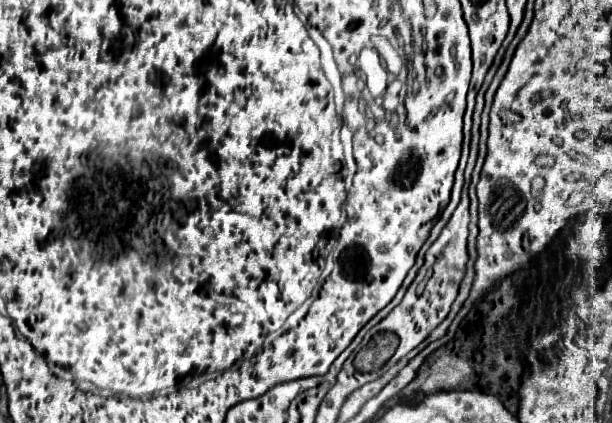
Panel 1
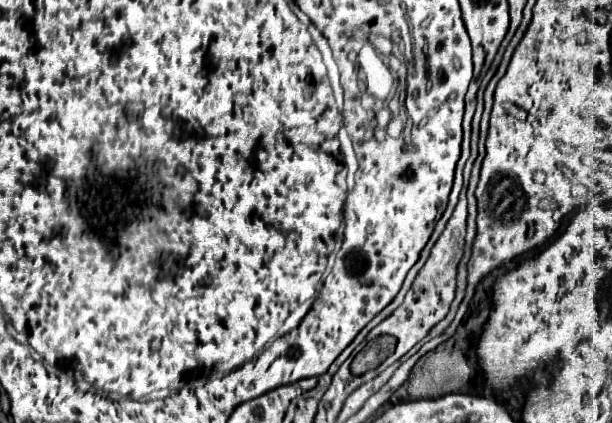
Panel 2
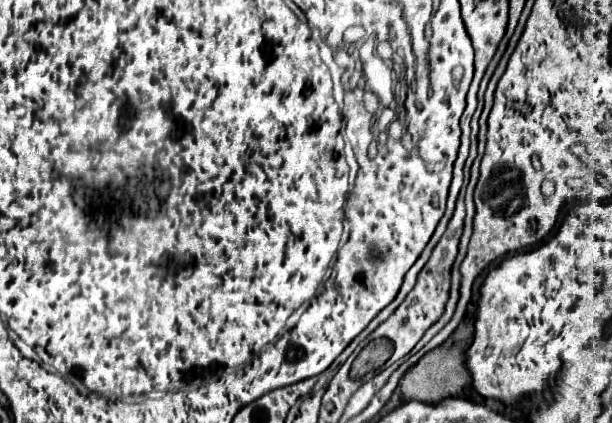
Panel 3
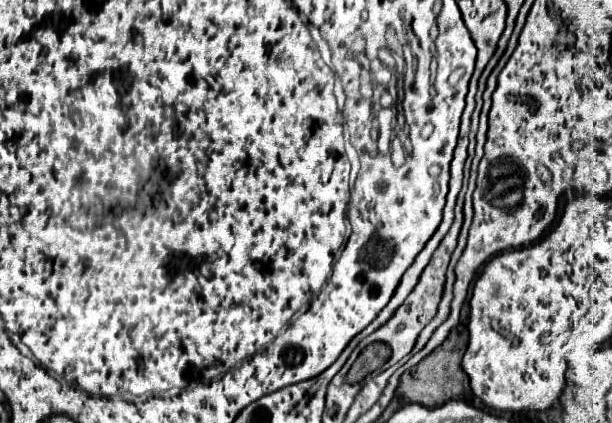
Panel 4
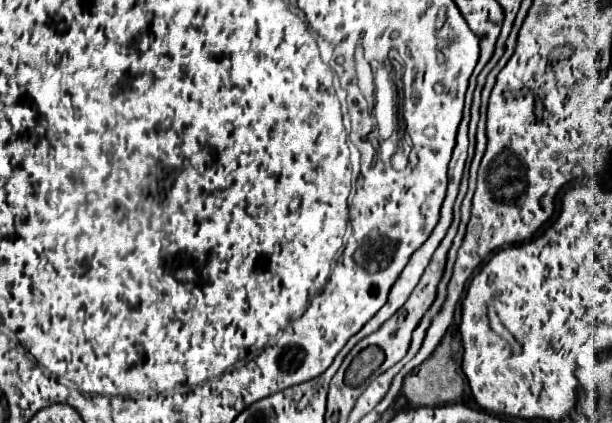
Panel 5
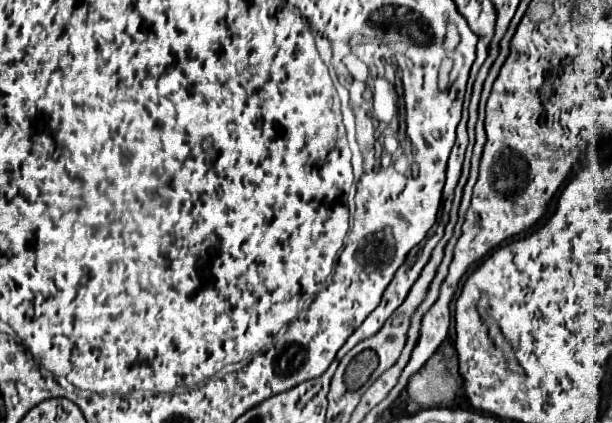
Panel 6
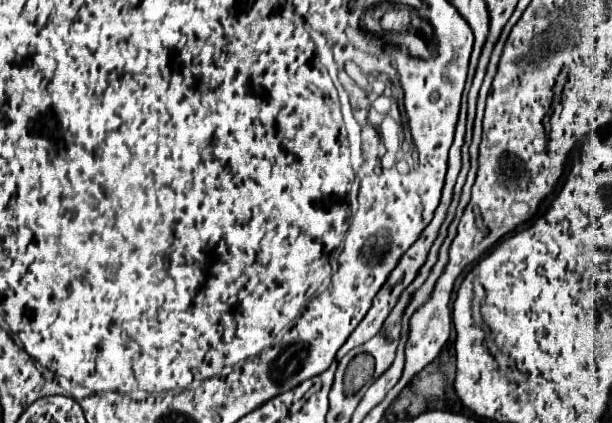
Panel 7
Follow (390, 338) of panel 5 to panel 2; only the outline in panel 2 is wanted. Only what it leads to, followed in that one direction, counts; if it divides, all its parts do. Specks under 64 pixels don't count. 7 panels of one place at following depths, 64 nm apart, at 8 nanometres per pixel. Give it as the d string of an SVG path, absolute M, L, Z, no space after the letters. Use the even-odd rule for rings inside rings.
M462 192L460 200L456 204L456 210L454 210L452 218L446 224L446 230L442 232L442 236L434 244L434 248L430 252L430 258L424 264L424 268L418 272L408 296L404 298L404 302L386 320L382 320L374 328L374 332L390 334L398 342L396 352L380 368L386 368L392 362L396 362L398 358L402 358L416 342L420 342L430 332L432 326L436 326L448 314L448 308L450 308L450 302L454 300L454 290L456 290L456 268L458 268L458 262L462 258L462 248L464 248L466 216L468 216L468 212L466 212L466 196Z

